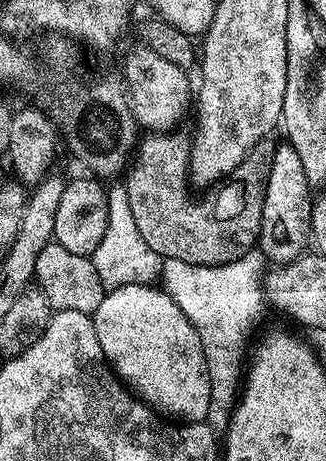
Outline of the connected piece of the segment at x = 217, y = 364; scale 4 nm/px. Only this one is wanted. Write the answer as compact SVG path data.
M260 249L247 251L239 260L222 266L196 266L183 264L183 260L164 259L161 263L160 285L166 294L179 304L183 316L191 320L199 340L203 344L205 359L209 365L209 379L211 380L211 408L209 409L208 423L214 431L224 431L229 424L229 415L232 413L235 401L239 396L239 381L243 376L243 358L241 353L245 350L245 337L249 329L257 322L257 313L263 303L263 275L267 270L267 259Z

